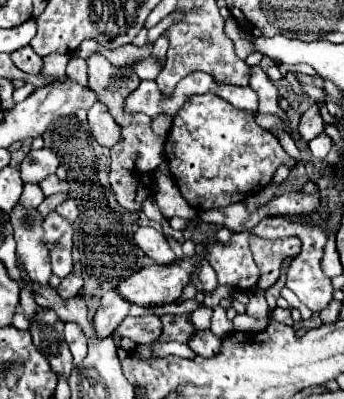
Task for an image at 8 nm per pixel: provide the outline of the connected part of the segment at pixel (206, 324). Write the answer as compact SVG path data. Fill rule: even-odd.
M200 306L188 314L188 322L198 330L206 330L206 328L210 328L210 316L212 316L212 308Z

